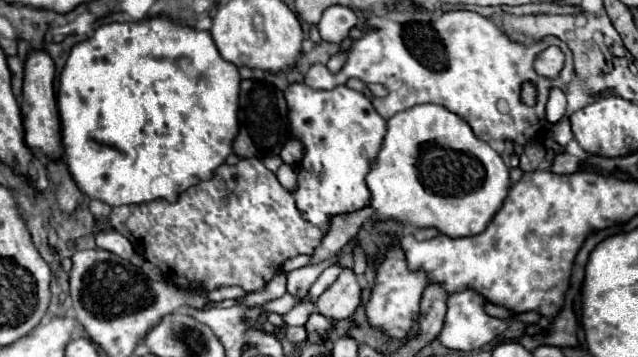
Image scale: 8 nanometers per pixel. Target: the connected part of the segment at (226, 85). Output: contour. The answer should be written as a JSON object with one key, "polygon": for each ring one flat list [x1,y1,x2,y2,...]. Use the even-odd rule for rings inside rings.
{"polygon":[[151,17,143,21,131,21,131,23,105,23,101,25,93,37,77,43,59,77,59,93,57,93,57,109,61,119,61,145,63,145,63,157,65,165,81,189,83,195,89,199,99,199,111,207,119,205,133,205,133,203,147,203,155,199,167,199,175,201,179,193,189,189,191,185,197,185,201,181,209,181,219,165,225,163,227,155,231,153,233,139,239,133,239,121,237,121,237,103,239,103,239,71,233,63,225,61,219,55,219,49,213,43,213,37,209,31,197,31,187,25,177,25,169,17]]}

